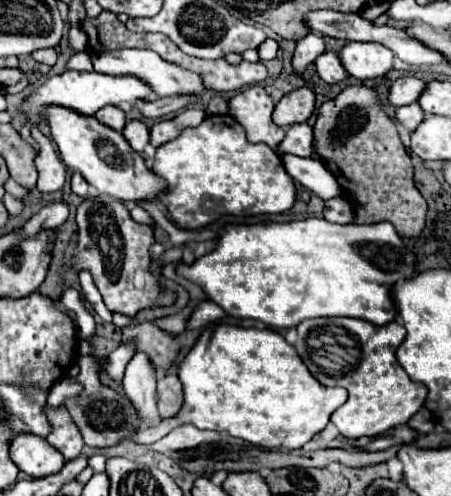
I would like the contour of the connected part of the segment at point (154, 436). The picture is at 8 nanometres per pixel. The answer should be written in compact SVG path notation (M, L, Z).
M220 324L216 330L204 330L184 360L178 364L178 378L184 386L184 404L180 412L172 418L164 418L150 430L140 430L138 436L134 436L134 442L152 444L170 430L192 424L200 430L226 430L234 438L242 438L268 450L296 450L302 448L314 434L318 434L330 422L332 412L348 398L346 388L326 388L318 384L318 380L314 380L314 376L310 376L308 368L302 364L294 346L288 344L284 336L268 328L258 330Z

